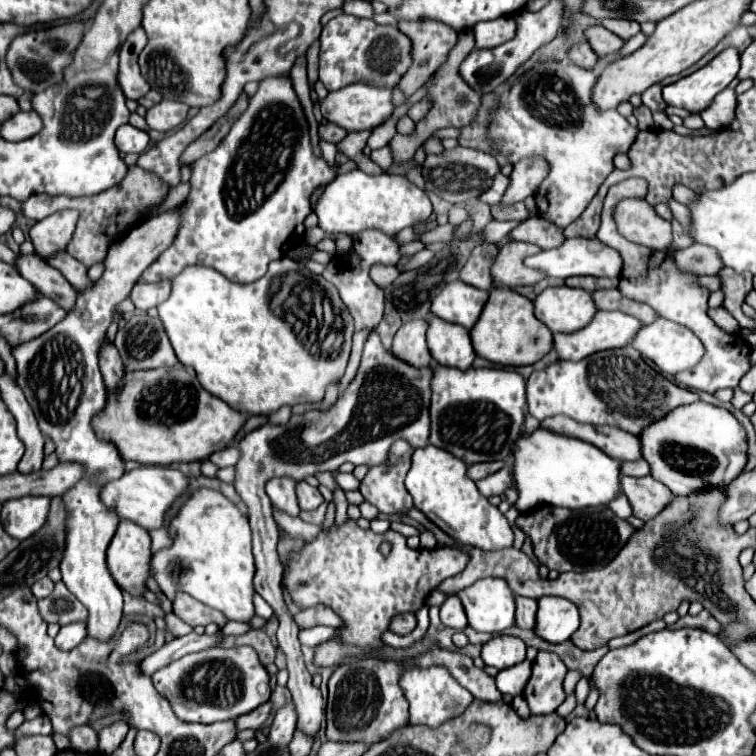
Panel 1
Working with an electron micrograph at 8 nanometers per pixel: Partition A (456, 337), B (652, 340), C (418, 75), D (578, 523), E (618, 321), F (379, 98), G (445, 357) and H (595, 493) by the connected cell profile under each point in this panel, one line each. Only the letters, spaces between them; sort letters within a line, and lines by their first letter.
A G
B
C
D
E
F
H

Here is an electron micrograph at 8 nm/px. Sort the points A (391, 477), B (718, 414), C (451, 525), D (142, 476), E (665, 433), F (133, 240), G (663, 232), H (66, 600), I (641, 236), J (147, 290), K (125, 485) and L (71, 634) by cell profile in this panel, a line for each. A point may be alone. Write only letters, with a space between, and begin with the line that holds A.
A
B E
C
D K
F
G I
H
J
L

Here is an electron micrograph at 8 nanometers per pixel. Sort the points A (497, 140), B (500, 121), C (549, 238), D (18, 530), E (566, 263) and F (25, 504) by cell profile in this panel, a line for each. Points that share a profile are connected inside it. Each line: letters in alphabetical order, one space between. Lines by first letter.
A B
C
D F
E

